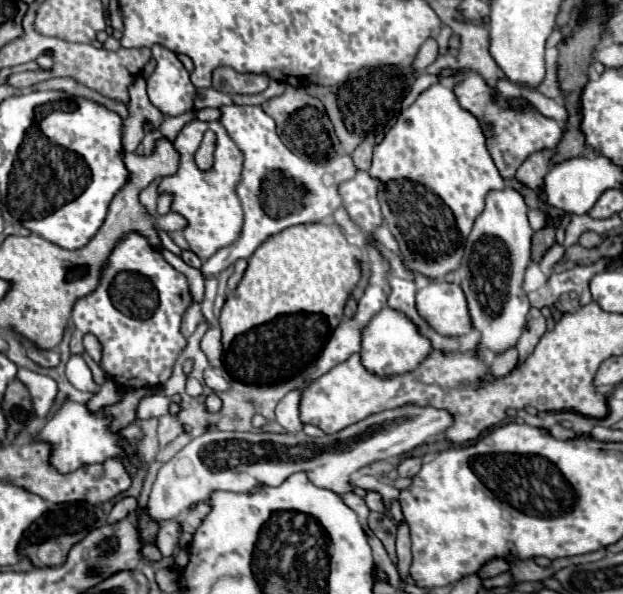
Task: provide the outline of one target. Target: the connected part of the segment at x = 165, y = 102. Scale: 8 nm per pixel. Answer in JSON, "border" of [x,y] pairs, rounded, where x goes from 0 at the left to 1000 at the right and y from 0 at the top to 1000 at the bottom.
{"border":[[[258,76],[246,79],[252,113],[236,133],[236,160],[262,194],[291,194],[310,180],[313,143],[284,93]]]}

